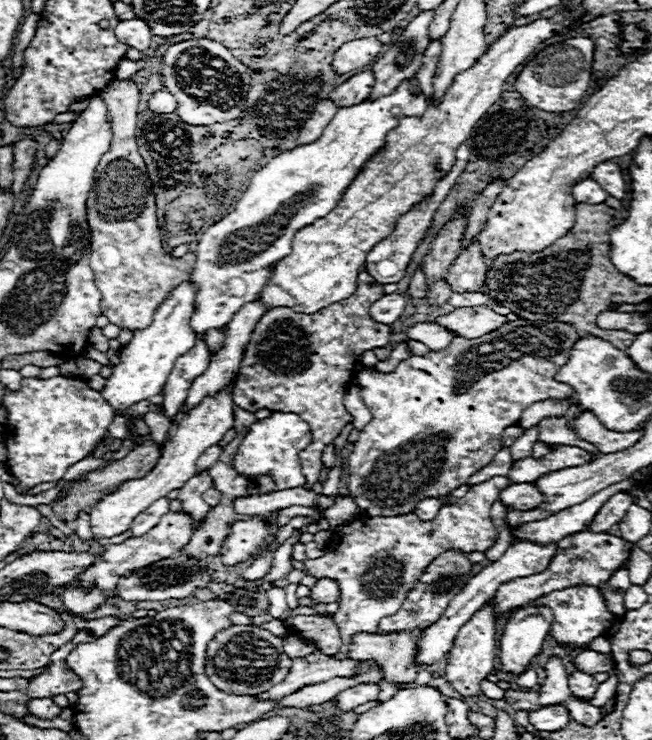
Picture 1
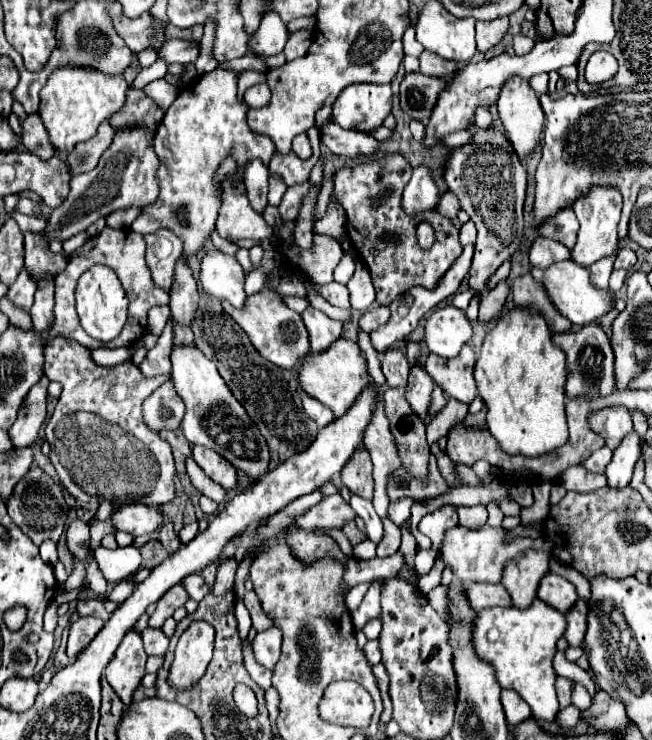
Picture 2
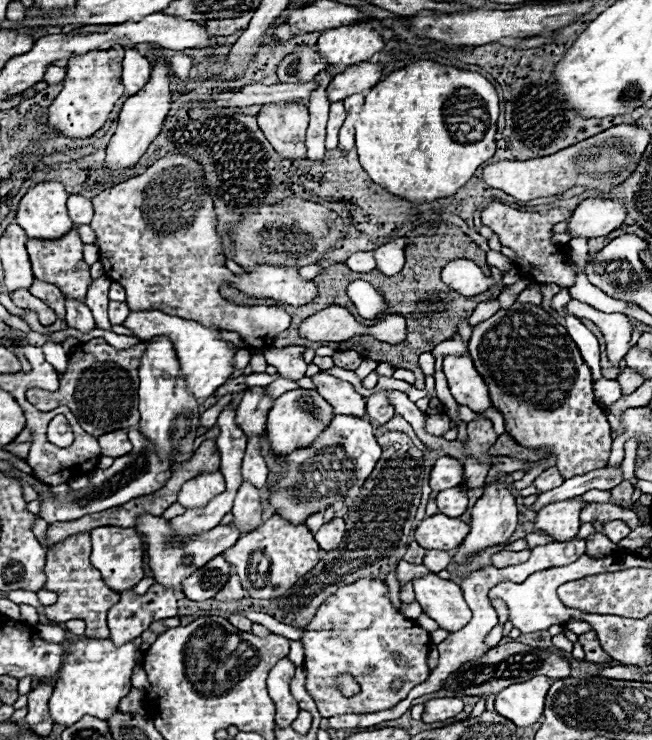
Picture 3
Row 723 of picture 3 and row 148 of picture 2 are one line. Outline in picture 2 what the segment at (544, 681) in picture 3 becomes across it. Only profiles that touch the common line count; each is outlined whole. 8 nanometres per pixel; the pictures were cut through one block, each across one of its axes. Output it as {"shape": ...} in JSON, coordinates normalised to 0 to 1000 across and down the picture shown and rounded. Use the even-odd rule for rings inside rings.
{"shape":[[[788,103],[785,108],[779,108],[767,124],[767,135],[764,135],[764,154],[773,170],[773,184],[779,186],[779,192],[785,192],[785,200],[791,205],[791,211],[798,214],[798,219],[807,219],[813,214],[813,208],[822,203],[822,197],[831,189],[831,176],[834,176],[834,151],[831,143],[825,138],[825,130],[819,127],[819,122],[813,119],[813,114],[794,103]]]}

